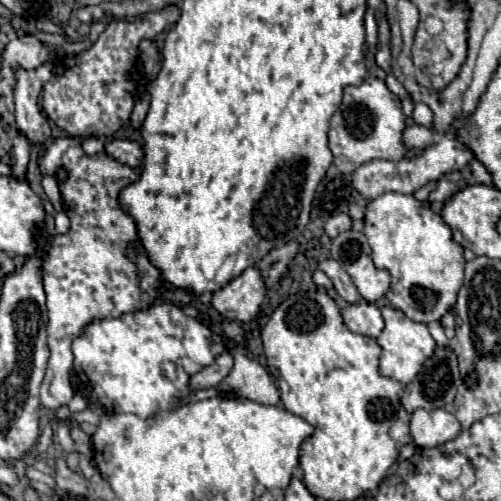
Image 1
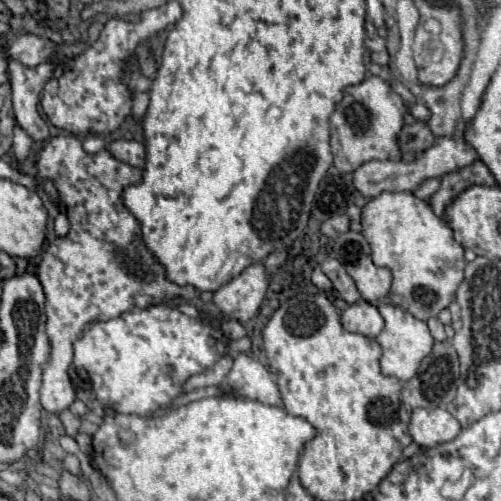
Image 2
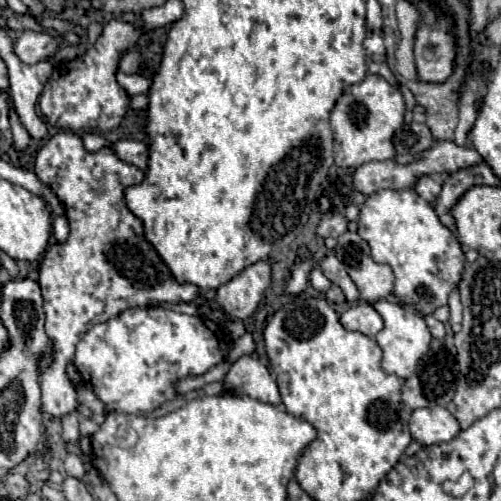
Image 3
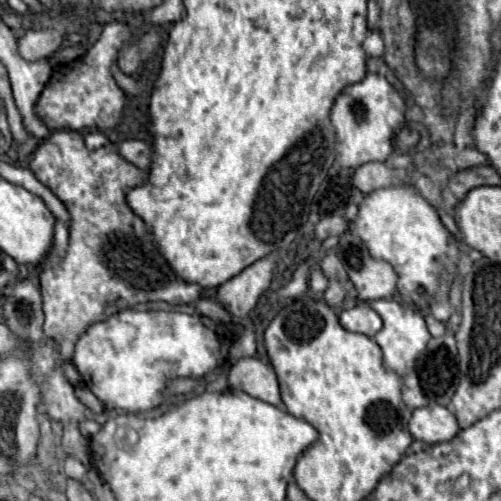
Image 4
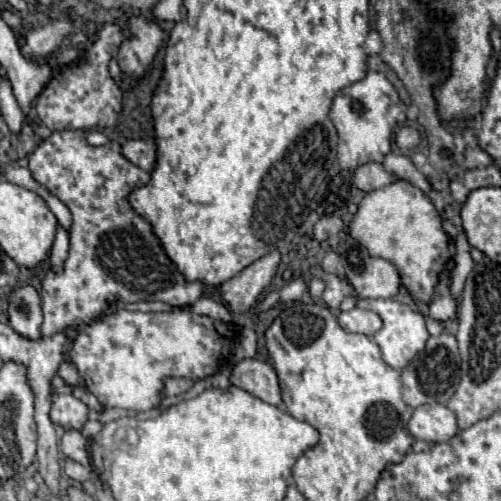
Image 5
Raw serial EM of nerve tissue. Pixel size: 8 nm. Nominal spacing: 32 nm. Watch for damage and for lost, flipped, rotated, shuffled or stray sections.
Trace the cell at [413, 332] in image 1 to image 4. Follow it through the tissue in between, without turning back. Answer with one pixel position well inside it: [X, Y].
[404, 336]

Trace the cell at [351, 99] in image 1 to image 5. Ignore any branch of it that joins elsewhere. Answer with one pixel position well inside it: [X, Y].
[365, 113]

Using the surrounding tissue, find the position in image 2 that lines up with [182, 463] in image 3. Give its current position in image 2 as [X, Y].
[182, 463]

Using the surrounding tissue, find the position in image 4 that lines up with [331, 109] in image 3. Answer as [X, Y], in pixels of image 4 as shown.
[331, 109]

